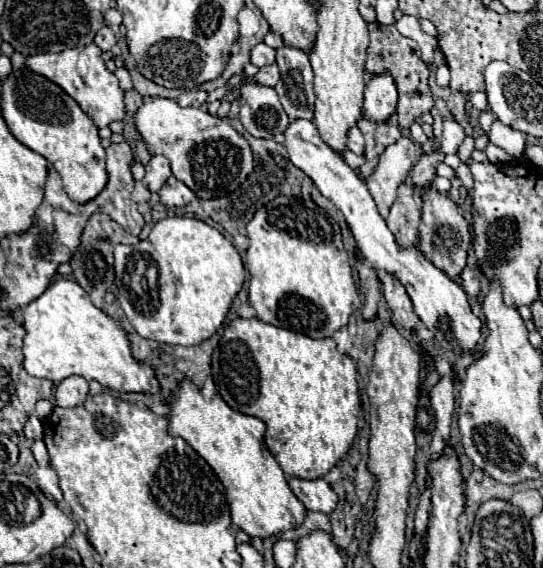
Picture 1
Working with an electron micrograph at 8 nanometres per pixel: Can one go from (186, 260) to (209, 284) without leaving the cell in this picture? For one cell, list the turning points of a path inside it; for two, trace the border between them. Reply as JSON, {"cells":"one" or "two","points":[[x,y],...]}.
{"cells":"one","points":[[188,280]]}

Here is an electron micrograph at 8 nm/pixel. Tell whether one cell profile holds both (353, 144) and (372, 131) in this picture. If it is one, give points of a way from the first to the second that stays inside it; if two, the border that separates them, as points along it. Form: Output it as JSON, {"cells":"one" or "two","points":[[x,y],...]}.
{"cells":"two","points":[[356,125],[357,128],[359,128],[359,130],[361,131],[361,134],[363,134],[363,138],[365,141],[364,155]]}

